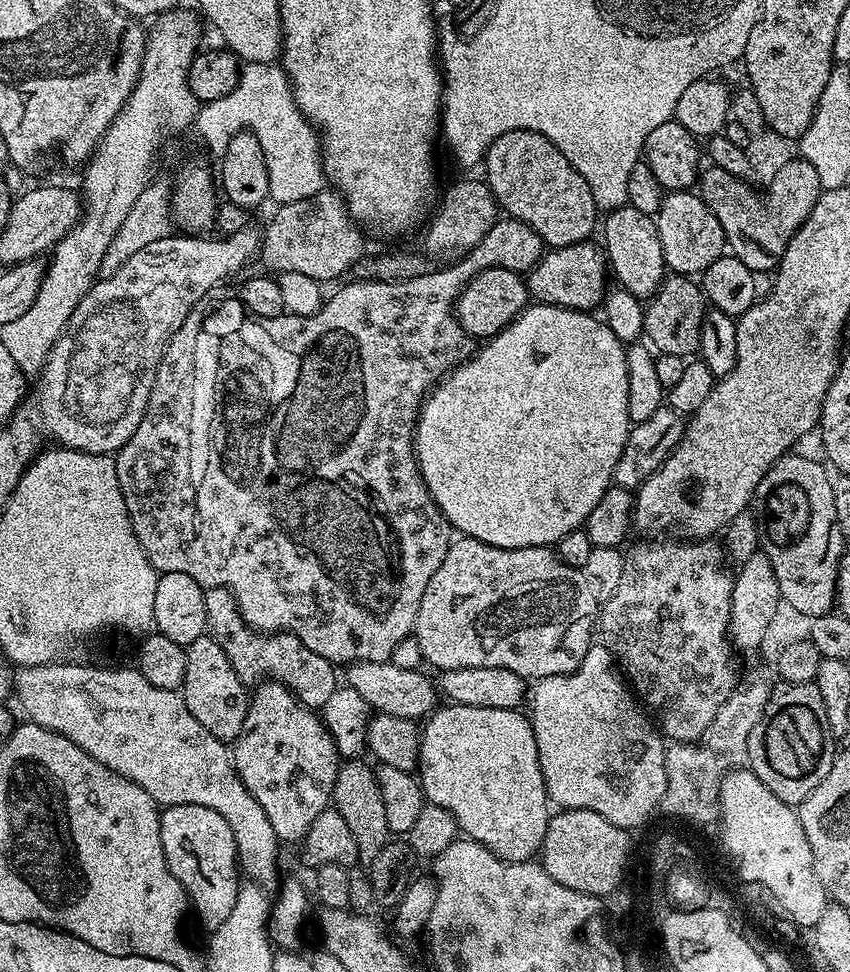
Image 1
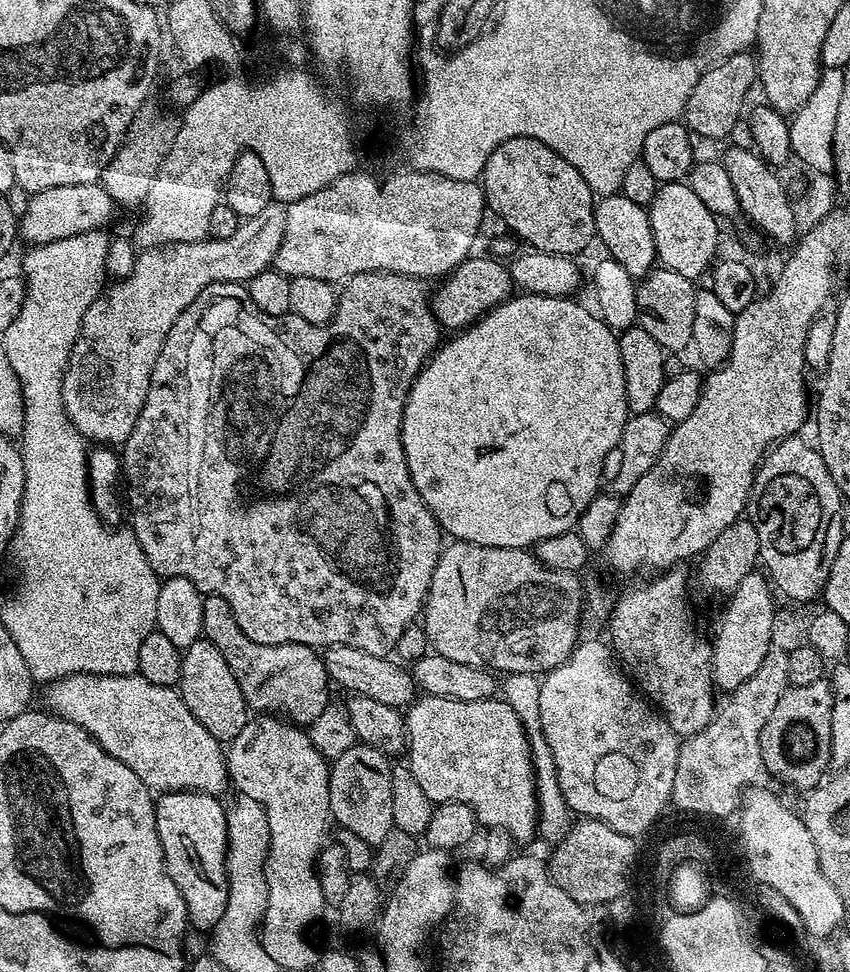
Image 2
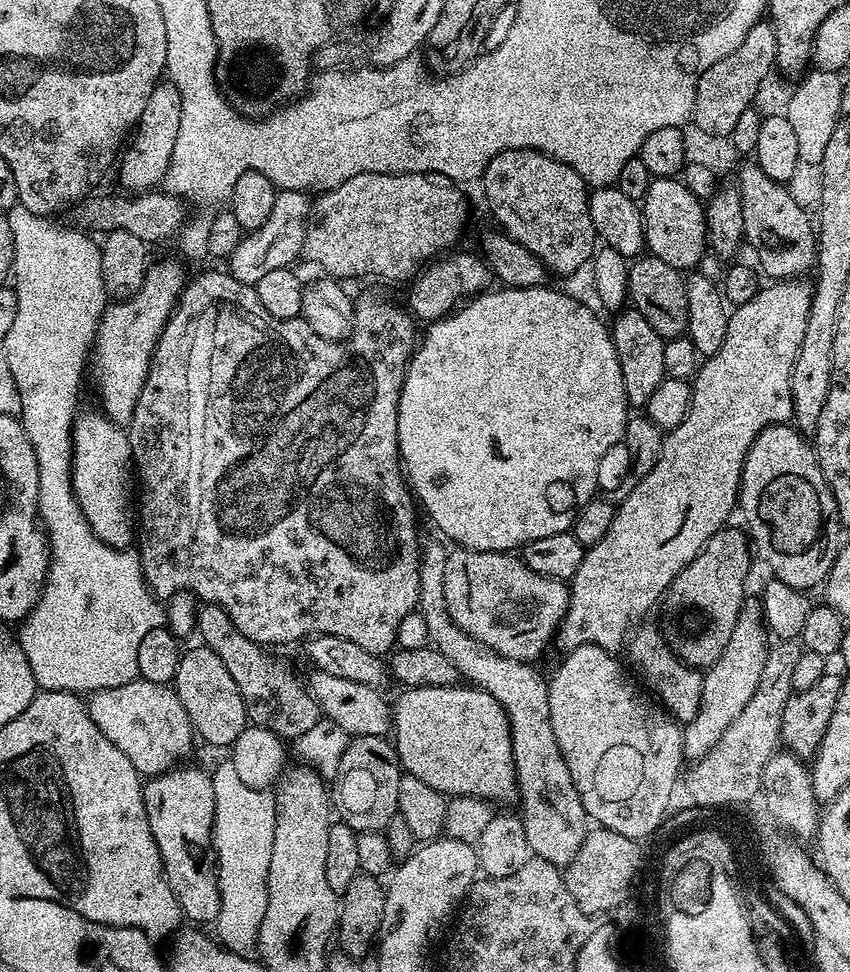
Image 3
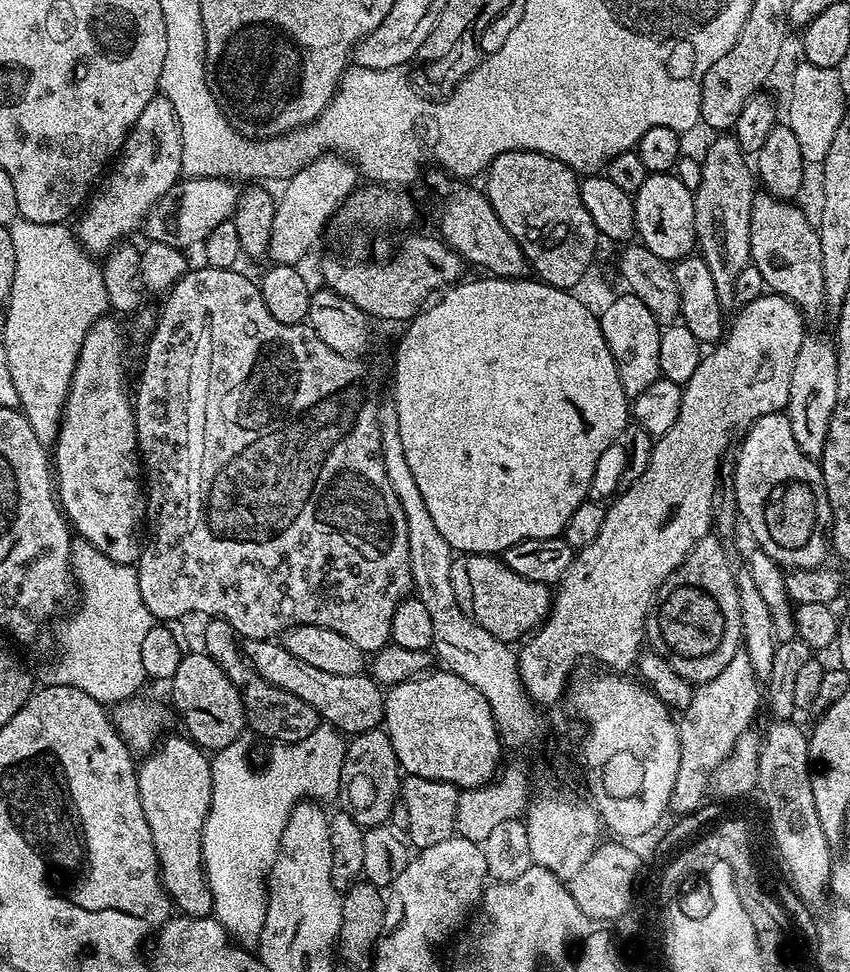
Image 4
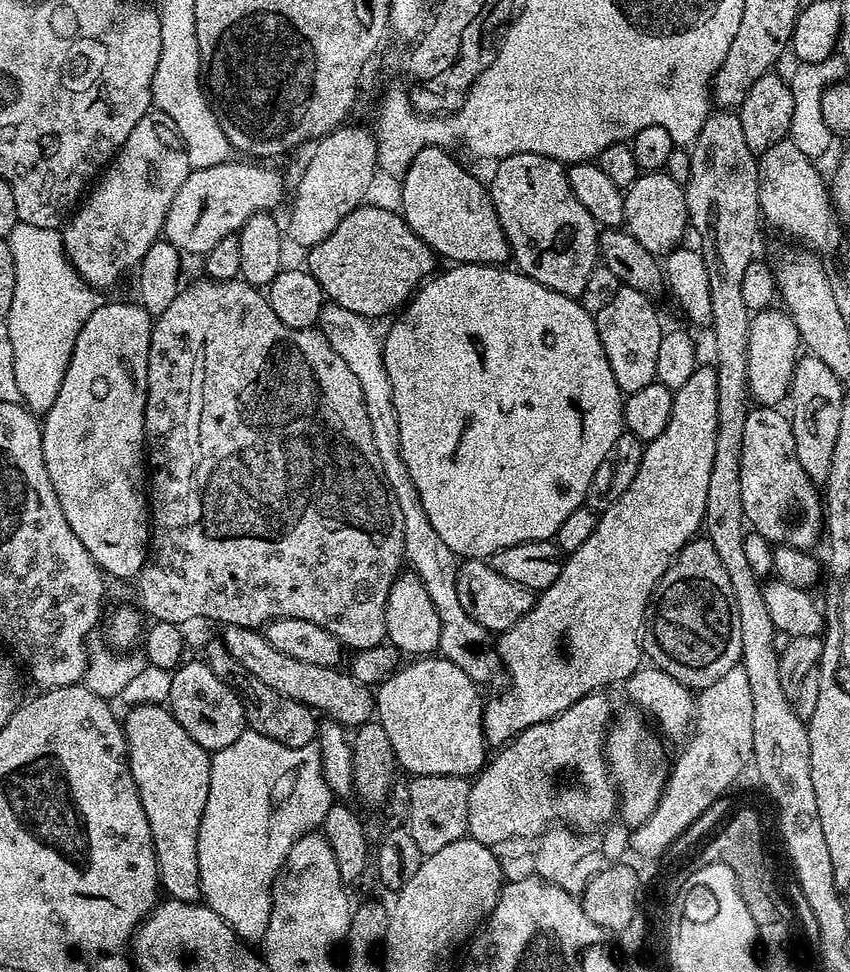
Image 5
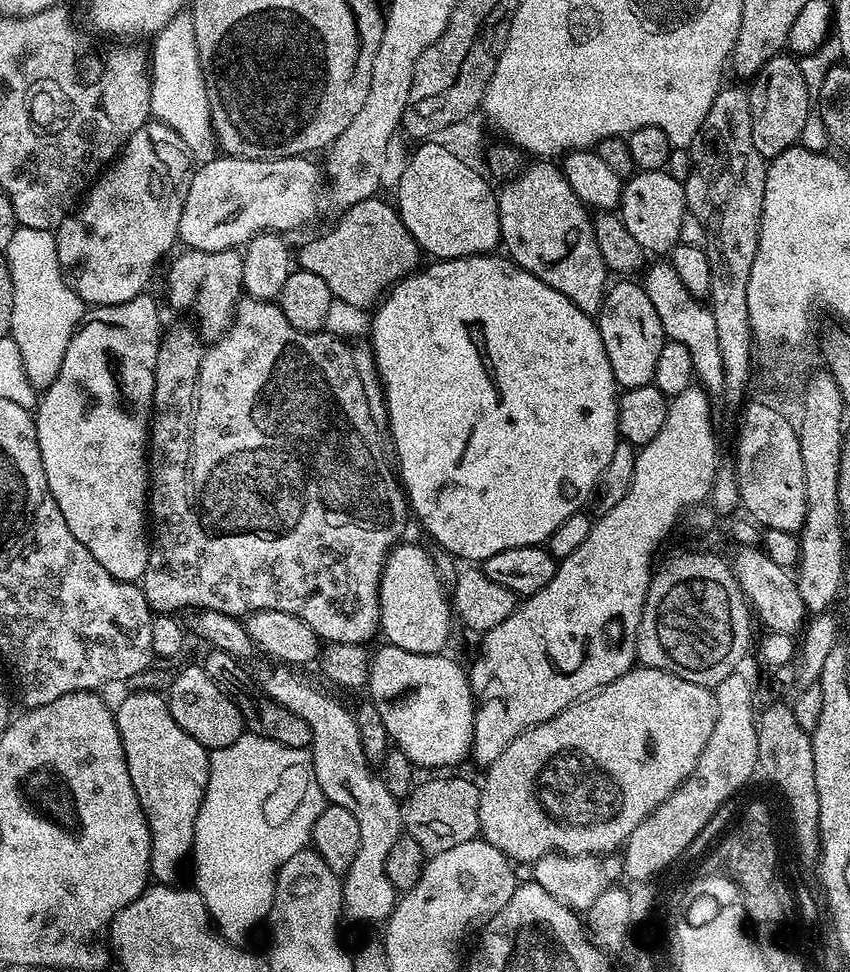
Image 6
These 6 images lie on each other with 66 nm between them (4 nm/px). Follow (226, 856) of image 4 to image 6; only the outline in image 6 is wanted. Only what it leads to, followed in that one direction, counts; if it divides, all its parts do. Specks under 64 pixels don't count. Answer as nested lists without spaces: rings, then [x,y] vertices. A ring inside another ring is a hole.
[[[245,731],[244,735],[239,736],[230,746],[222,746],[215,749],[208,757],[208,785],[202,798],[202,806],[198,810],[198,818],[194,822],[194,842],[192,843],[192,855],[190,857],[190,868],[196,871],[196,881],[194,887],[199,892],[202,902],[206,906],[211,923],[215,931],[219,932],[224,939],[237,946],[247,945],[248,935],[256,927],[263,925],[268,919],[268,912],[272,909],[272,899],[276,889],[276,873],[280,867],[294,854],[305,851],[309,847],[312,838],[312,827],[322,814],[325,806],[324,795],[318,786],[318,778],[314,778],[314,766],[312,765],[312,754],[308,748],[291,748],[282,746],[278,742],[270,742],[270,738],[255,736],[253,732]]]

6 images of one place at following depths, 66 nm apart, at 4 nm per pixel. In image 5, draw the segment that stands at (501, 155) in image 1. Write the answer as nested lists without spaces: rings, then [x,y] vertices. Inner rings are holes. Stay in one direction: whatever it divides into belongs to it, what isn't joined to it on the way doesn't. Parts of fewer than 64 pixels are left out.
[[[510,154],[495,165],[496,173],[490,180],[490,191],[498,222],[508,239],[511,259],[515,267],[534,282],[554,290],[580,298],[586,290],[590,274],[598,265],[600,255],[600,232],[596,219],[578,202],[568,181],[568,168],[560,161],[542,154]]]

